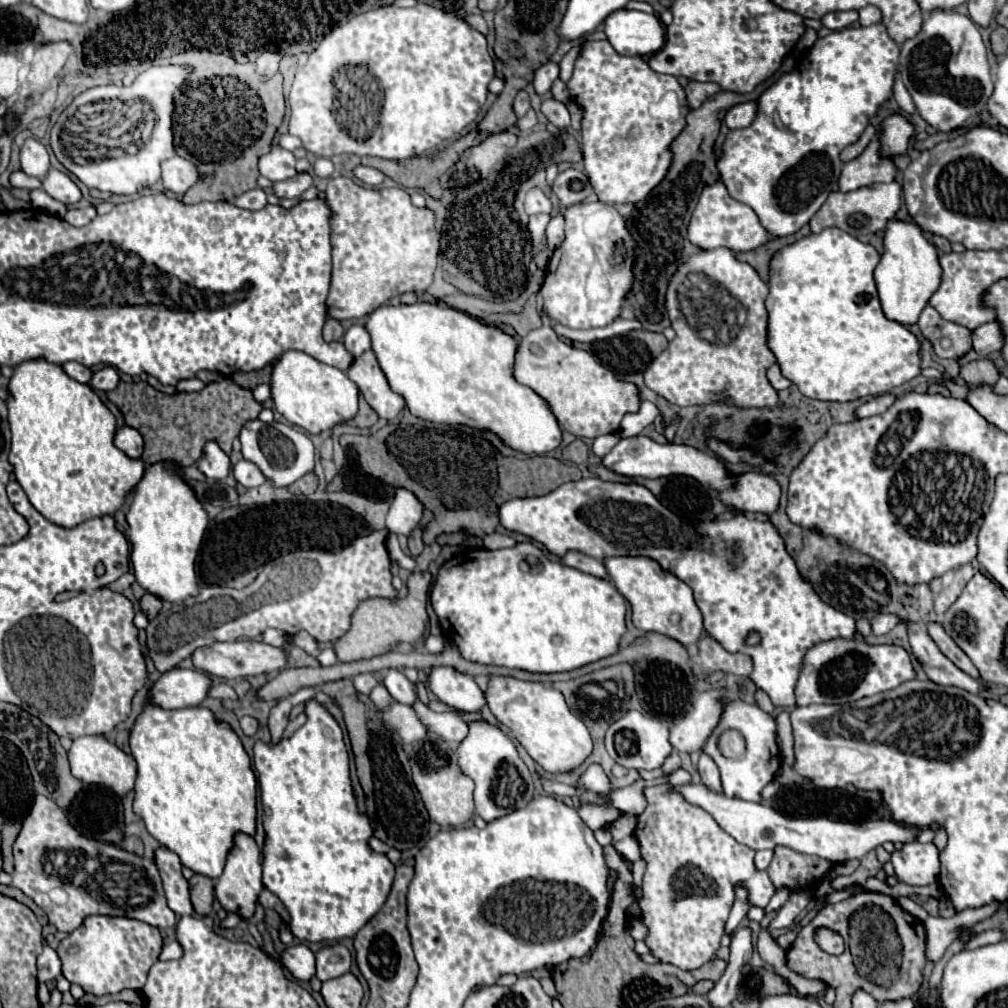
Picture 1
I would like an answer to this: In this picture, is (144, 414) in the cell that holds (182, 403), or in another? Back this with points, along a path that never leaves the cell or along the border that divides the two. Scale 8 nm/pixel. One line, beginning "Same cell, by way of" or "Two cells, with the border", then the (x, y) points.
Same cell, by way of (160, 403)

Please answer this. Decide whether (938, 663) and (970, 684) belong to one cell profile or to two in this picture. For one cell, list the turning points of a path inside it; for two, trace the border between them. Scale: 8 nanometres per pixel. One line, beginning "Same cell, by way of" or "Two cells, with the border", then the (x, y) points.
Same cell, by way of (955, 672)

